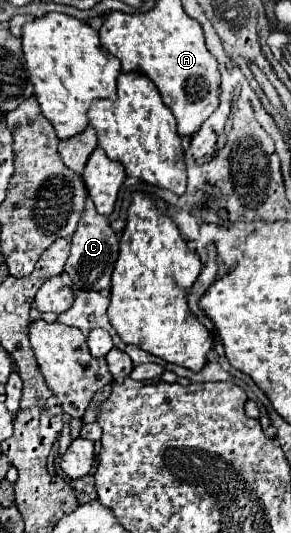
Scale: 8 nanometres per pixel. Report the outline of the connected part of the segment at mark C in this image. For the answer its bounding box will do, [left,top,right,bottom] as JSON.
[65,197,119,291]

